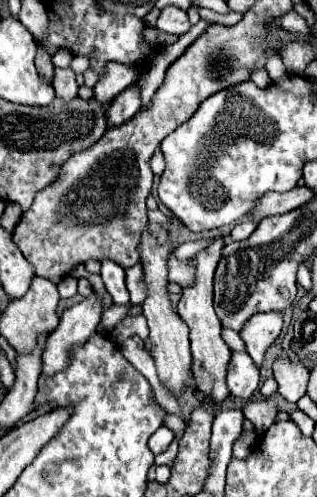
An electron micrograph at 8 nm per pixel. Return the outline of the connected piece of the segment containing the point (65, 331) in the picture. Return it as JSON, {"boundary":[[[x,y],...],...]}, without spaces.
{"boundary":[[[91,293],[79,305],[73,305],[61,315],[61,323],[49,335],[47,347],[43,353],[43,375],[53,375],[69,363],[69,351],[73,345],[85,343],[101,321],[103,299],[97,293]]]}

